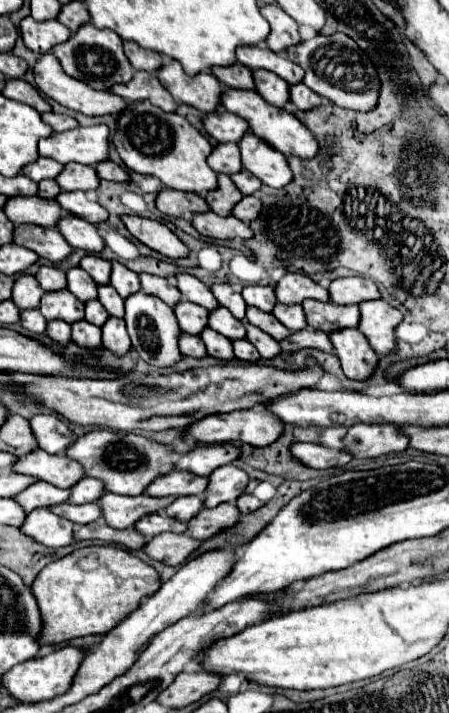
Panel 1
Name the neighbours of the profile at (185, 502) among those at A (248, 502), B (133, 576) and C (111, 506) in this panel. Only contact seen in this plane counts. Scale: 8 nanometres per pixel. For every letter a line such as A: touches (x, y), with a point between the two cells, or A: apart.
A: apart
B: apart
C: touches (166, 505)

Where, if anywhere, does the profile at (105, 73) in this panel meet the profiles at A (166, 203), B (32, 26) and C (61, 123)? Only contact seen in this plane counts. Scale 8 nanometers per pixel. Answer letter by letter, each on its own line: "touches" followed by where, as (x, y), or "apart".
A: apart
B: touches (62, 41)
C: apart

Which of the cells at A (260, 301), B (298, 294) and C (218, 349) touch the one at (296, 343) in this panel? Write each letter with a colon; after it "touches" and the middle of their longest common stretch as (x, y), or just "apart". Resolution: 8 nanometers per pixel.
A: apart
B: apart
C: apart

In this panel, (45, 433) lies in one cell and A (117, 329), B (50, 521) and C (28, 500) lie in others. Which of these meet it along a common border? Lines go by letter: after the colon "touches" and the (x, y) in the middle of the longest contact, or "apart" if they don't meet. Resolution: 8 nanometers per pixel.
A: apart
B: apart
C: apart

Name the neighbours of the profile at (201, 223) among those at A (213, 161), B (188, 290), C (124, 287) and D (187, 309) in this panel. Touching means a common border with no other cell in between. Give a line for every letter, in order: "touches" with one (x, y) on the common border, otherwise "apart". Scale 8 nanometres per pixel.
A: apart
B: apart
C: apart
D: apart

